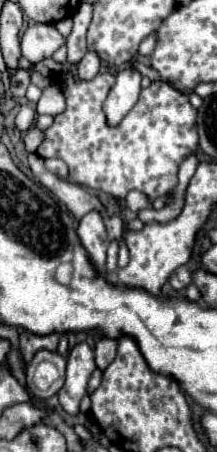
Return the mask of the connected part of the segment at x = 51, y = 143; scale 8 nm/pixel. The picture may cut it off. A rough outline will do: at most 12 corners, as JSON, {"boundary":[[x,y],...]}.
{"boundary":[[61,71],[43,131],[73,183],[171,193],[197,151],[197,111],[165,81],[107,125],[115,77]]}

